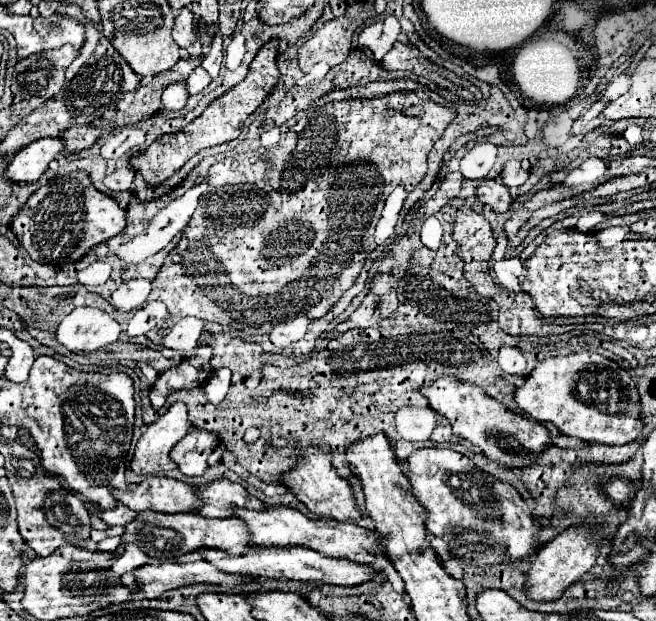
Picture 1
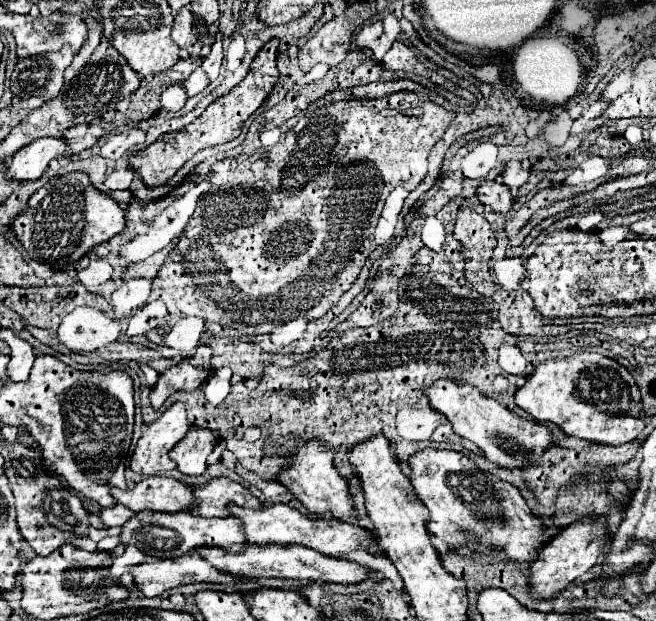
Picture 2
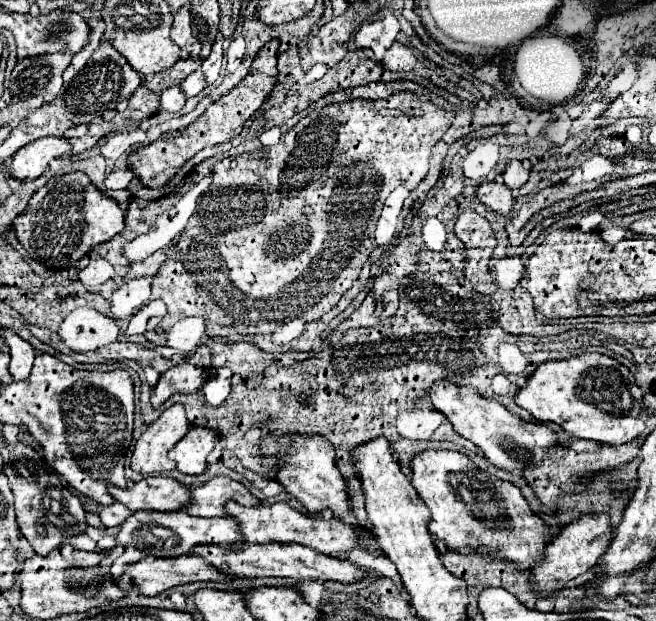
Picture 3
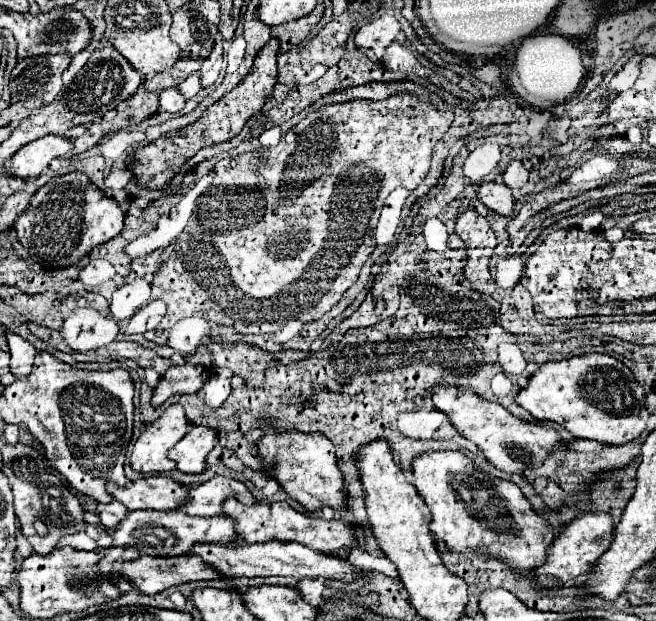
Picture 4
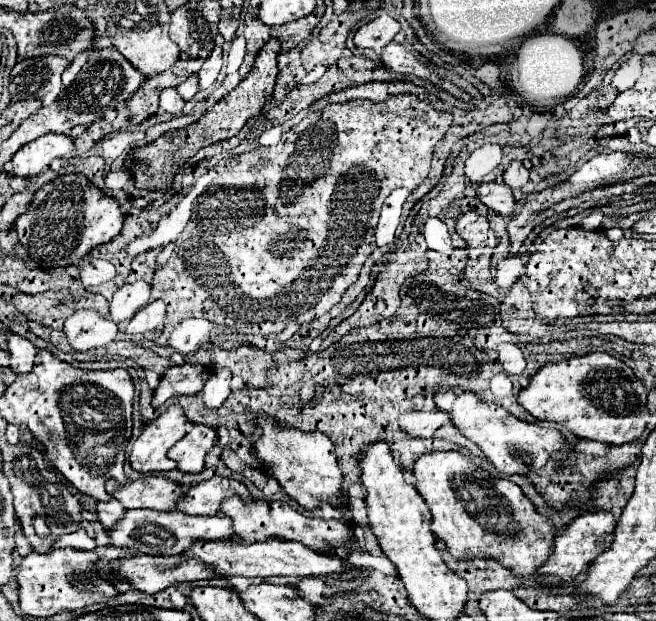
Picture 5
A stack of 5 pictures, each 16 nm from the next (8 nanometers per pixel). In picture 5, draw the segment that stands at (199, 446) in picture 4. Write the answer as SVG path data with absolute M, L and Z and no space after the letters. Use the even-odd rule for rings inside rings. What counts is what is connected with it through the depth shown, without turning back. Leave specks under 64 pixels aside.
M194 424L192 430L174 448L170 448L168 456L178 464L180 472L198 474L204 470L204 458L214 444L216 430L202 424Z

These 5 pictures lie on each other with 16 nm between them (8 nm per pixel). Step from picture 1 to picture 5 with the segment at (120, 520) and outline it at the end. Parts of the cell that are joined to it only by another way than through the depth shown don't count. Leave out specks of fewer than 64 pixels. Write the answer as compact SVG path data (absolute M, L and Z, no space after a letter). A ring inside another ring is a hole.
M110 500L110 502L98 502L98 518L106 528L112 528L112 524L116 524L116 520L120 520L120 516L124 516L124 508L118 500Z

